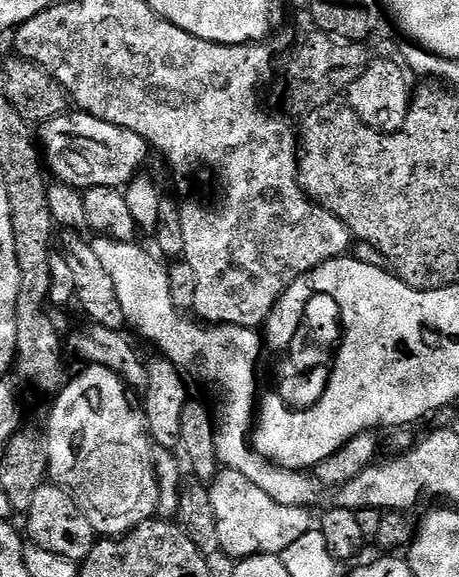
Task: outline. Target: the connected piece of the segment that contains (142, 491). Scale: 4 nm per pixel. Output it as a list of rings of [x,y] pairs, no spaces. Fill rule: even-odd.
[[[86,365],[79,375],[71,374],[62,390],[53,396],[54,408],[46,419],[44,442],[48,475],[78,503],[92,529],[102,537],[117,537],[155,518],[158,510],[158,477],[154,470],[155,448],[139,408],[130,404],[131,392],[122,377],[107,368]]]

